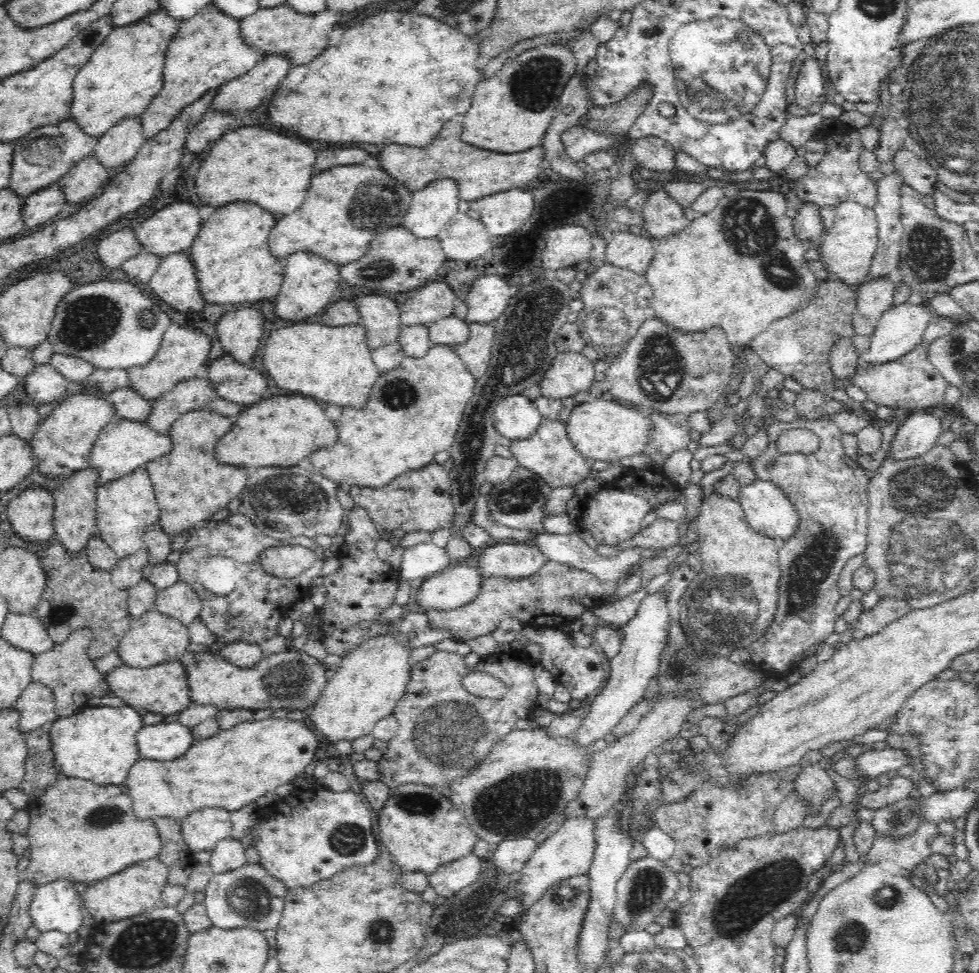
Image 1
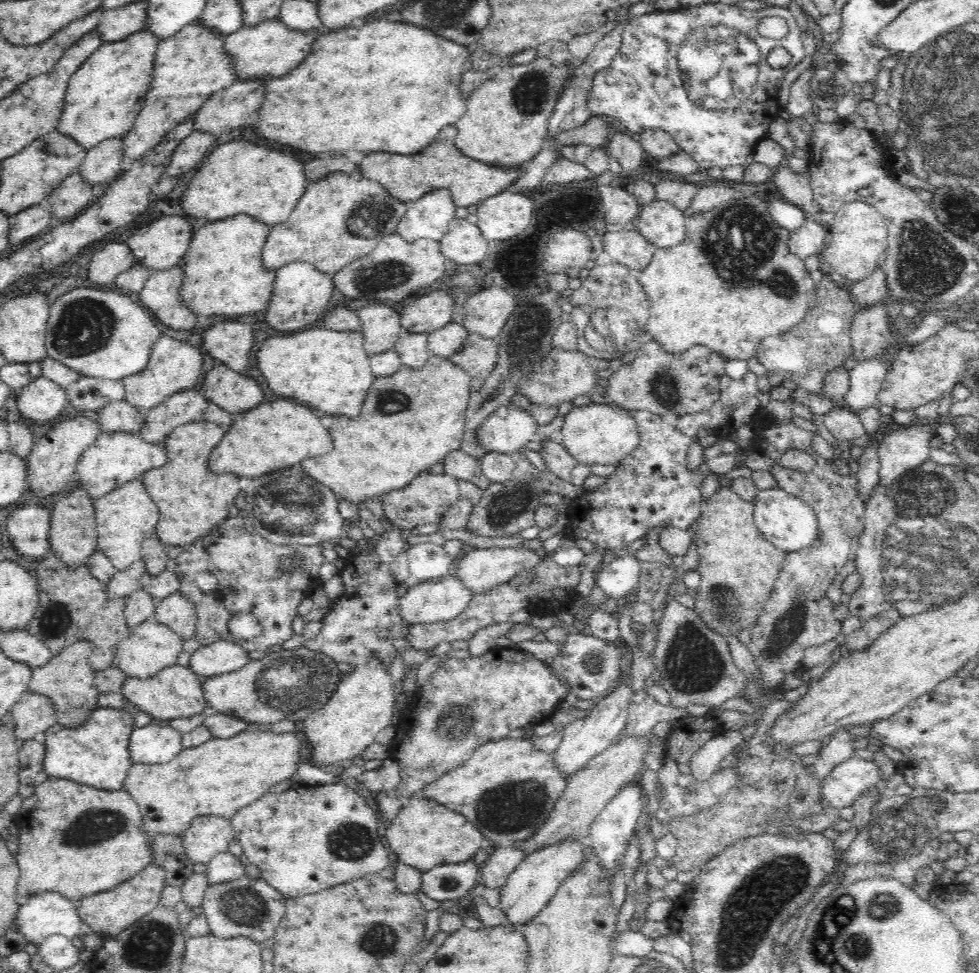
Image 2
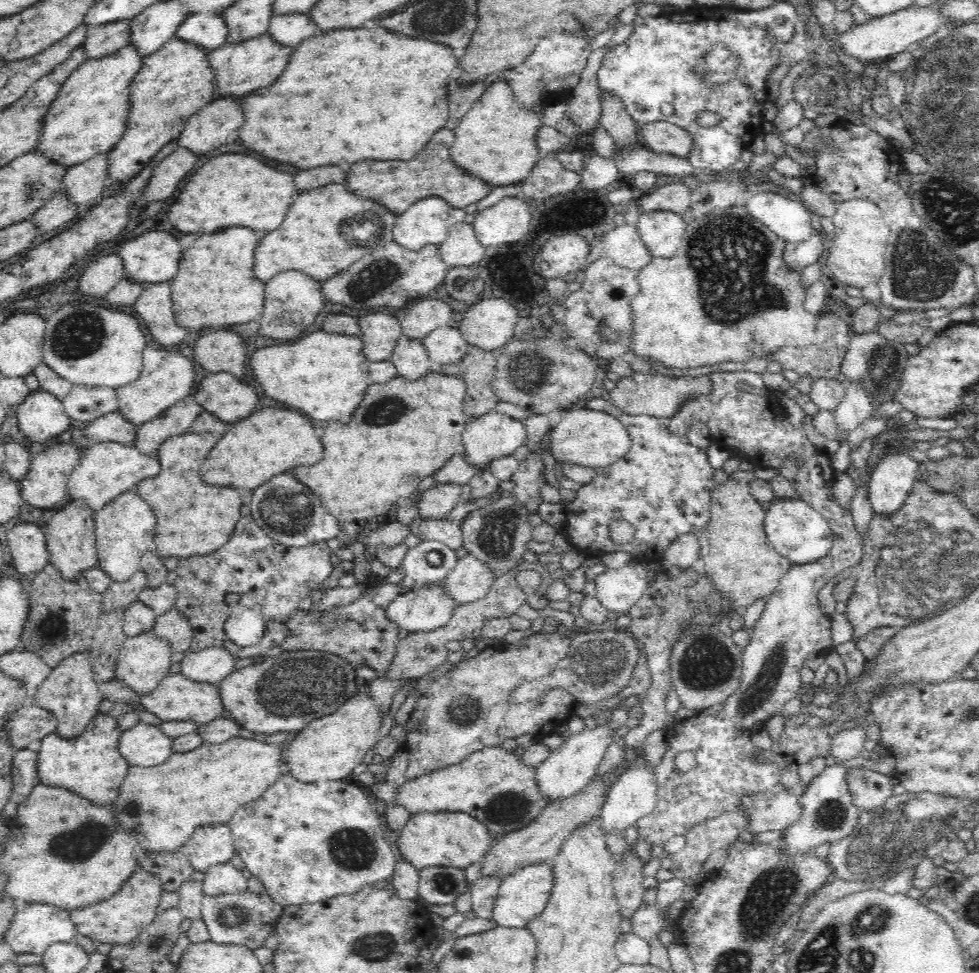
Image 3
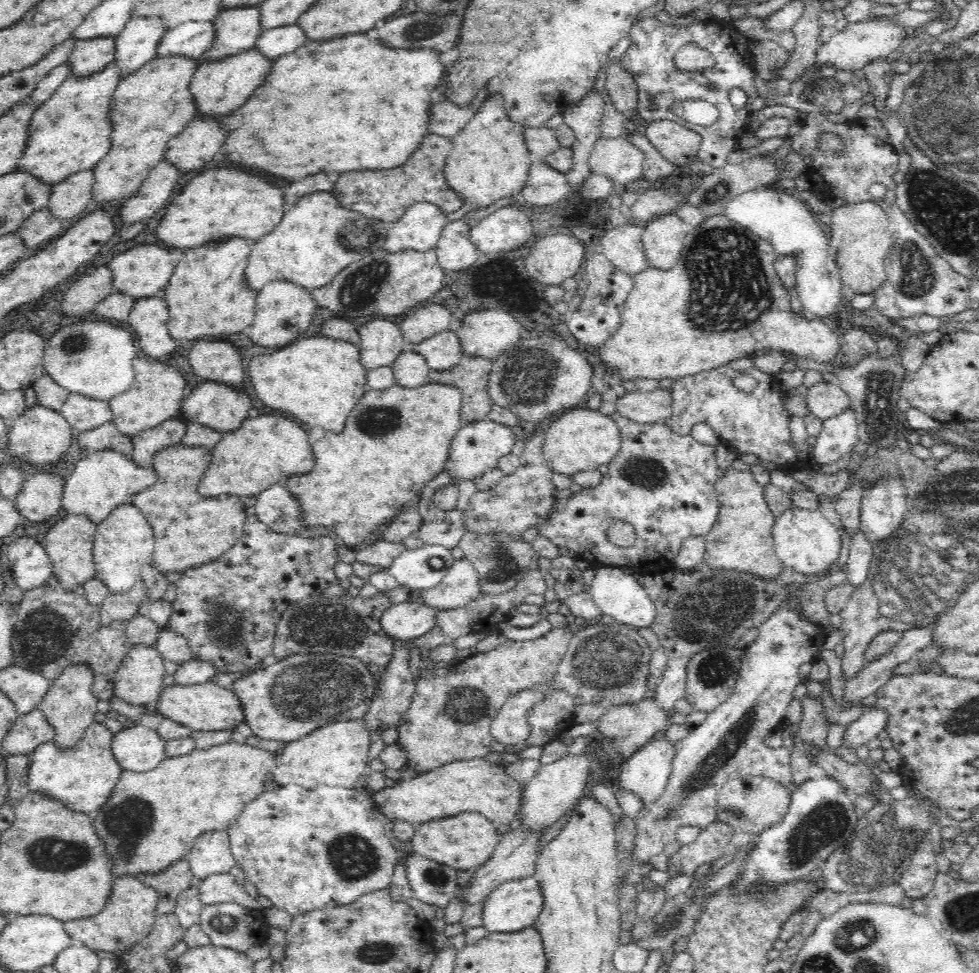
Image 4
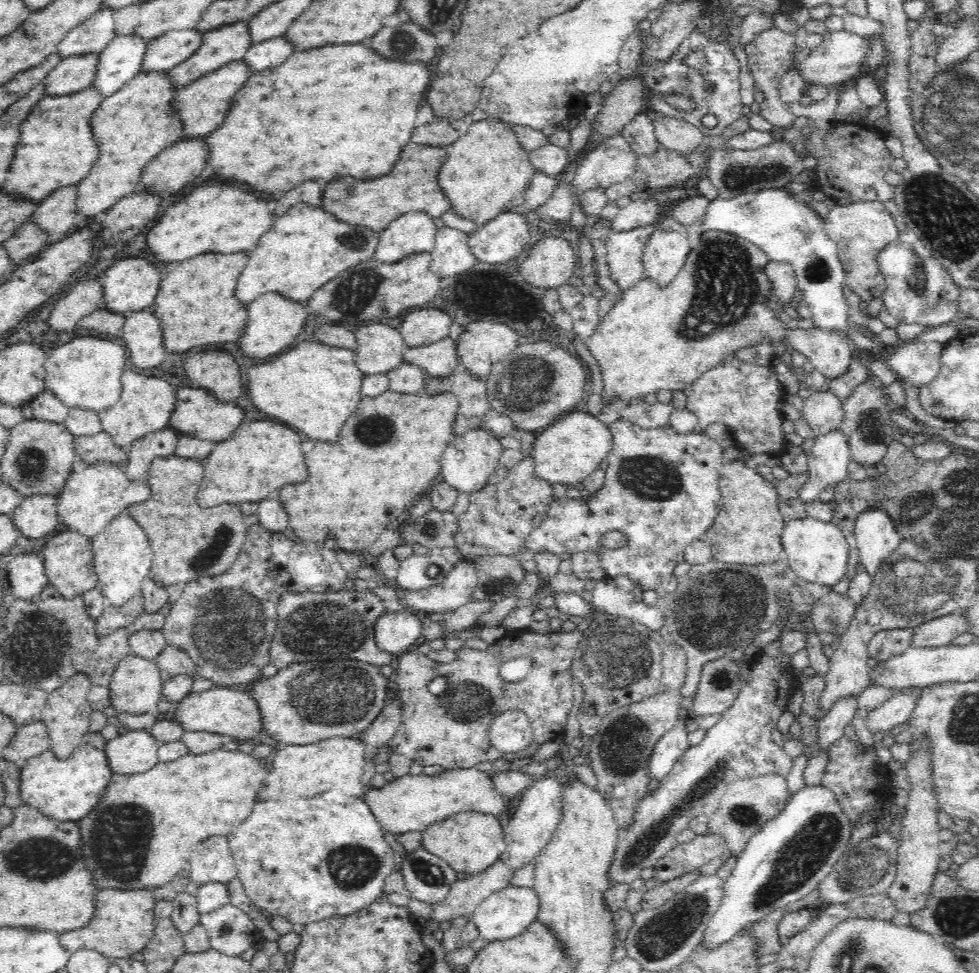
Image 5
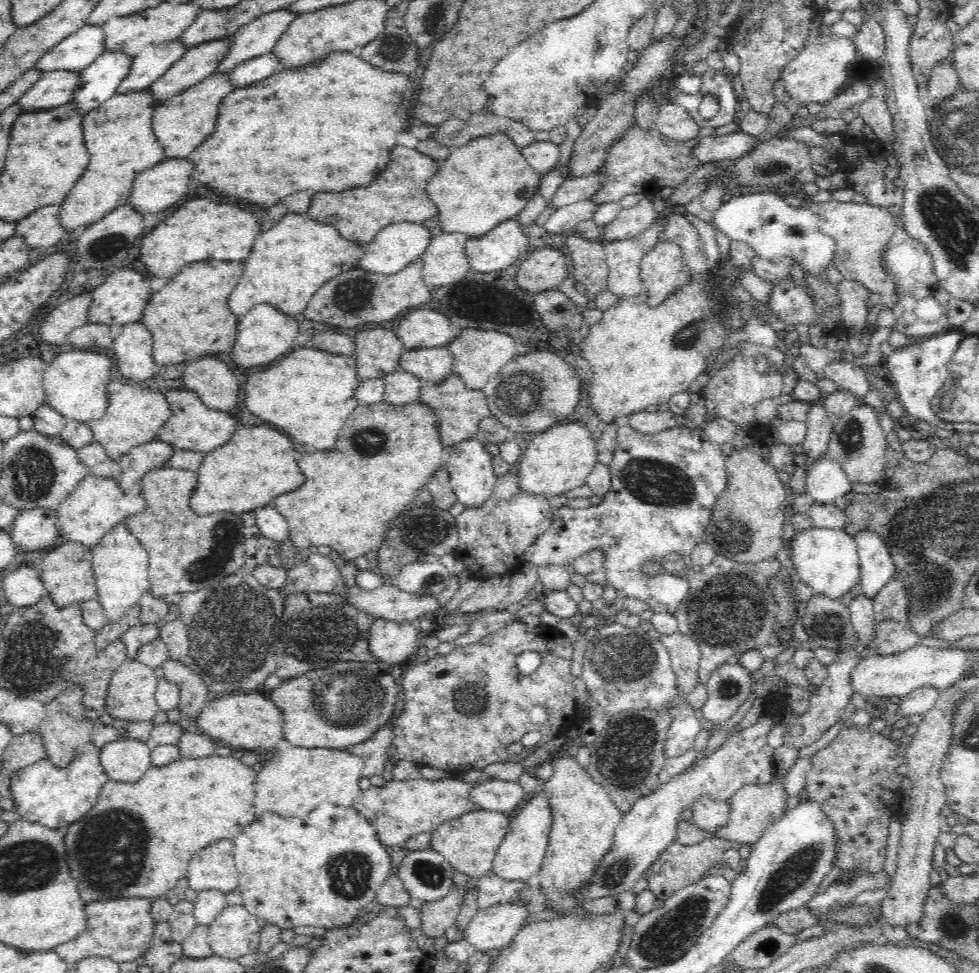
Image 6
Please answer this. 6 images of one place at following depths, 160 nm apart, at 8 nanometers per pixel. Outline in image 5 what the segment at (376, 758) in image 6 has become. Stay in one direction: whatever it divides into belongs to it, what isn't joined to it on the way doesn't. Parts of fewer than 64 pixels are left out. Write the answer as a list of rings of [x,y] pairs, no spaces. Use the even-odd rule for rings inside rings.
[[[396,696],[386,704],[373,726],[358,736],[359,741],[365,746],[366,759],[374,758],[386,744],[389,744],[402,724],[399,698]]]

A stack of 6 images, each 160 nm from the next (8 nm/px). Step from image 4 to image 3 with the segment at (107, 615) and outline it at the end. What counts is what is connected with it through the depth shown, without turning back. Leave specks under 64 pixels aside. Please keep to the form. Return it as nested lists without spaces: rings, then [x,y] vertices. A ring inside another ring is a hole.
[[[136,573],[125,583],[112,583],[103,595],[103,607],[106,612],[114,610],[126,610],[132,606],[132,602],[139,600],[139,594],[147,587],[147,576],[143,573]]]

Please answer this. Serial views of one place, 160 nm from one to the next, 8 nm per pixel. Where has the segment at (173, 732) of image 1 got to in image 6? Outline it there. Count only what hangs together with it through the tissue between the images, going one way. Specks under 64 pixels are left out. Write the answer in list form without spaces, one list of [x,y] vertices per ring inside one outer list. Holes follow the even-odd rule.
[[[114,740],[100,749],[99,759],[109,781],[136,783],[151,767],[151,743]]]

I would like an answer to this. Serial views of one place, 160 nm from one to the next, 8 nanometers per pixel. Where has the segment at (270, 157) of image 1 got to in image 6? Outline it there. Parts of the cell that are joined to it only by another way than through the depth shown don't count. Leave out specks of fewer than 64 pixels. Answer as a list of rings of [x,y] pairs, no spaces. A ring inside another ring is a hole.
[[[206,198],[190,200],[141,239],[140,260],[148,274],[162,280],[172,280],[182,270],[182,266],[192,262],[230,260],[243,264],[259,233],[256,218],[240,210],[238,204],[216,204]]]

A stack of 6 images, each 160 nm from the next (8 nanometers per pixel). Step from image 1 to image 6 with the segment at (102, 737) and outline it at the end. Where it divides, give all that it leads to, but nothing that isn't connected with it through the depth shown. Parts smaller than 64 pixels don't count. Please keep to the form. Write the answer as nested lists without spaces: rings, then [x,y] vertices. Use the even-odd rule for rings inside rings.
[[[90,742],[76,752],[66,768],[56,768],[44,758],[11,775],[10,793],[18,816],[46,828],[66,829],[96,806],[98,795],[109,782],[99,759],[100,748]]]

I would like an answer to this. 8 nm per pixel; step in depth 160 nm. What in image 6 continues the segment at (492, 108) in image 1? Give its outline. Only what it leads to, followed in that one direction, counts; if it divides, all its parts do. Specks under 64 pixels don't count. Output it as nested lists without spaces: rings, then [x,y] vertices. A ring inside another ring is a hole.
[[[505,134],[482,136],[476,140],[450,150],[450,156],[440,163],[439,170],[430,178],[426,195],[438,209],[438,226],[443,234],[459,233],[468,239],[489,234],[505,220],[518,218],[528,202],[538,193],[542,175],[522,156],[520,149]]]

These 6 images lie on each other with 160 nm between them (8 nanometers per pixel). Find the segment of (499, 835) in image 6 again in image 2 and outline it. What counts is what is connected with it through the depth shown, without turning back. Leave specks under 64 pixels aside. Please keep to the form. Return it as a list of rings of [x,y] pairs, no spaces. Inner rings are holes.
[[[422,792],[413,796],[406,806],[402,806],[400,814],[389,822],[386,838],[397,855],[398,861],[422,872],[442,863],[458,864],[473,860],[486,839],[478,827],[463,814],[448,810],[436,802],[422,799]]]

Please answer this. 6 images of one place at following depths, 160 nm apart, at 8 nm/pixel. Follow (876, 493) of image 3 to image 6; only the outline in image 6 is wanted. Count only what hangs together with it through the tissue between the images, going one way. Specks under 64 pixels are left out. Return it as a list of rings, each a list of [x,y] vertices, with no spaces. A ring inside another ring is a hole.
[[[862,530],[856,534],[861,566],[861,594],[874,600],[880,590],[894,578],[895,566],[883,540],[874,532]]]

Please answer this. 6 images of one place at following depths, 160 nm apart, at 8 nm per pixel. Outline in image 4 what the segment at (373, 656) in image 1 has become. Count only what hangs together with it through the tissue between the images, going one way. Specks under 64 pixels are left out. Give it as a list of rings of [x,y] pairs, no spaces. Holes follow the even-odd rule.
[[[366,720],[349,721],[316,730],[298,740],[281,746],[278,766],[274,770],[272,787],[286,787],[290,784],[305,790],[315,790],[318,786],[340,786],[348,789],[361,789],[363,774],[368,764],[370,735],[366,729]]]

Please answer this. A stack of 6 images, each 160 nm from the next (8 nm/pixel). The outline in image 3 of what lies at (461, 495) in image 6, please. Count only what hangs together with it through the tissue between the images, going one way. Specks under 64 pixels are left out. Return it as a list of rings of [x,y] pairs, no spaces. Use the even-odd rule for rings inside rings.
[[[492,411],[466,423],[461,434],[462,454],[464,454],[464,459],[468,465],[486,469],[494,460],[514,454],[519,446],[525,444],[526,437],[527,432],[521,422],[505,414]]]

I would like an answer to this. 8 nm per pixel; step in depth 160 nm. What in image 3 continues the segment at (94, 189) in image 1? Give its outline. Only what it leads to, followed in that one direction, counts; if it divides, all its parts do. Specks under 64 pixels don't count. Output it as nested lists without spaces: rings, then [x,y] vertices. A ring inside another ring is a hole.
[[[58,192],[44,207],[30,216],[30,221],[38,230],[38,235],[48,234],[52,230],[64,228],[70,224],[70,220],[78,215],[76,205],[66,199],[66,195]]]

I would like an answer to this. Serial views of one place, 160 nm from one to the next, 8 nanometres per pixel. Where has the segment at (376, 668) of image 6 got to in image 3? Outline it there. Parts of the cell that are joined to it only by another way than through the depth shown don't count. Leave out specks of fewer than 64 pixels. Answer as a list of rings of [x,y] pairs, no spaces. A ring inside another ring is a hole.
[[[318,651],[283,652],[278,657],[259,659],[246,668],[232,672],[218,685],[225,710],[242,729],[256,734],[284,732],[289,736],[300,733],[310,722],[334,715],[347,699],[356,699],[364,682],[358,678],[357,667],[331,653]]]

